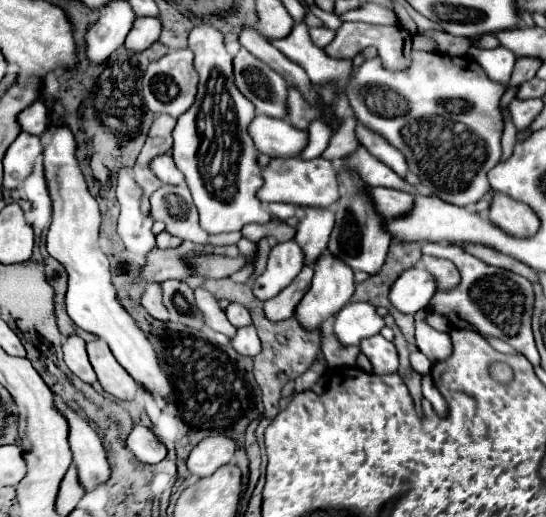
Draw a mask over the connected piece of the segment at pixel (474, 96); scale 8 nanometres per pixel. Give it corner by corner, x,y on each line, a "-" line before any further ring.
303,22
295,24
293,30
279,40
271,40
277,50
281,50
291,62
297,62
315,86
321,84
337,84
337,90
347,90
349,104
357,120
377,134
383,134
397,150
407,158
409,170
419,176
421,184
429,194
455,204
455,206
471,206
479,202
489,190
487,172
501,158
501,134
503,134
503,116
499,108
499,100
505,88
493,82
485,70
471,56
447,56
441,52
413,52
413,66
405,72
391,72
381,66
379,58
365,60
357,72
353,72
351,60
333,60
321,48
317,48
309,38
309,28

